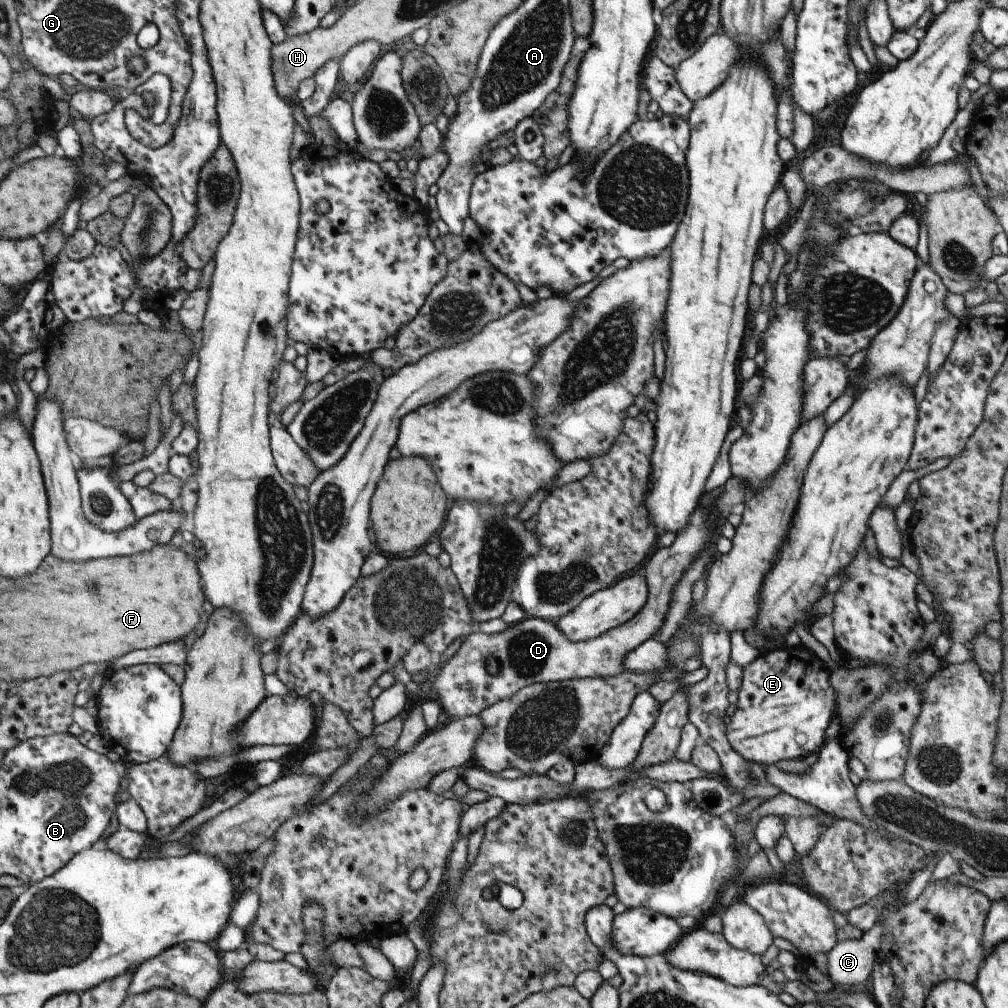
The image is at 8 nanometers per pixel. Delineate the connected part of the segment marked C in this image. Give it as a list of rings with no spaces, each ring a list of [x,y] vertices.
[[[875,922],[858,939],[835,943],[826,952],[826,970],[833,985],[863,984],[870,977],[882,929]]]

